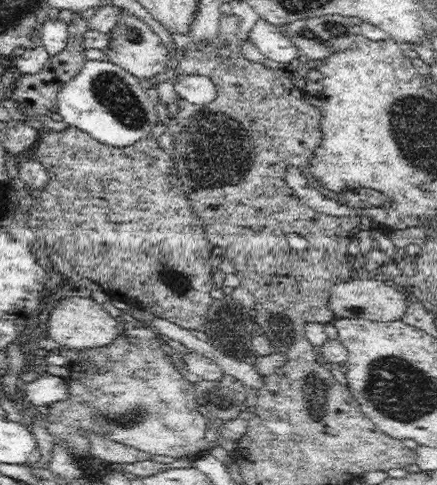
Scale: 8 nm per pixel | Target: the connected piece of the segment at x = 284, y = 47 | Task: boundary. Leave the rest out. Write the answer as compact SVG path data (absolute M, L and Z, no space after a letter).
M258 19L248 34L255 48L264 55L282 63L291 63L300 54L298 47L286 33L280 31L280 26Z

